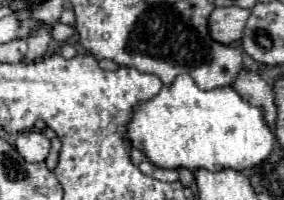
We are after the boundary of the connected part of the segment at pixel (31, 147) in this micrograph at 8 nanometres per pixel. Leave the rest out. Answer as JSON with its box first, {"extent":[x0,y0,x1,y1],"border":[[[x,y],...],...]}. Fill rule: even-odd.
{"extent":[16,130,50,162],"border":[[[26,130],[16,138],[16,150],[26,162],[44,162],[50,152],[50,140],[38,130]]]}

